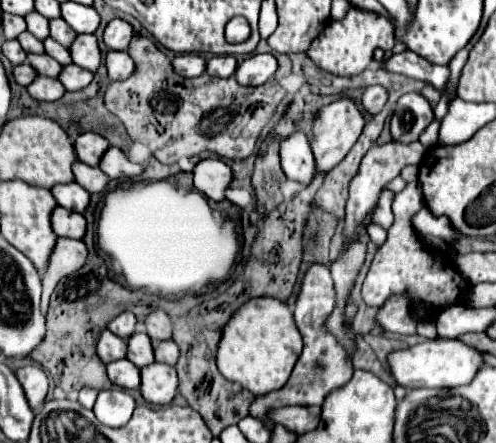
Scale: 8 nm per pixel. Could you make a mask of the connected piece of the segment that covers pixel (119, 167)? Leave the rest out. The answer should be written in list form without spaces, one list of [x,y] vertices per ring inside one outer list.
[[[119,147],[107,149],[99,167],[101,167],[103,173],[109,175],[109,179],[121,179],[121,175],[125,179],[135,179],[143,173],[143,167],[137,165],[137,163],[131,163]]]

